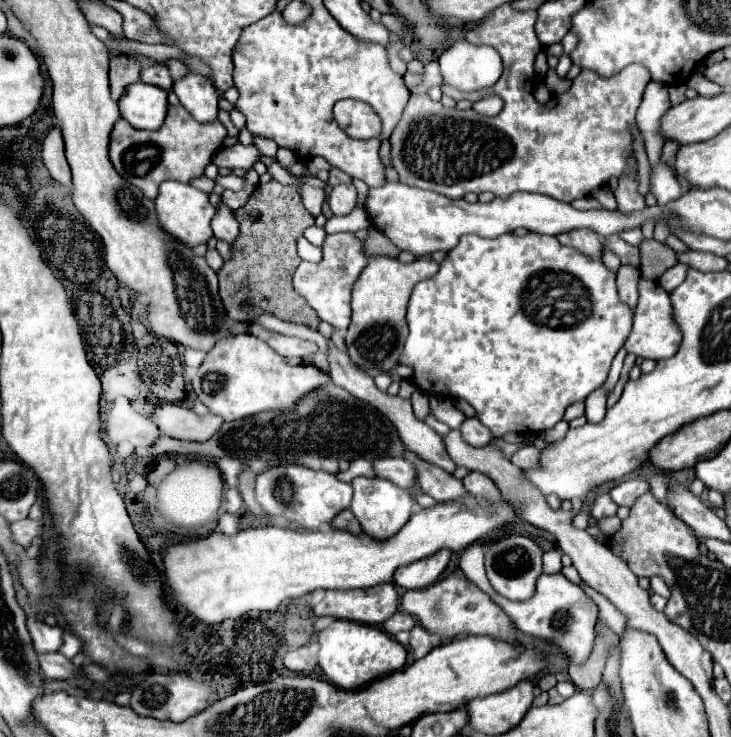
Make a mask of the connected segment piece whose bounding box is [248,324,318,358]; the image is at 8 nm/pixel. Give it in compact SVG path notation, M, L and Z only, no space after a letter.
M256 324L248 326L248 334L264 340L272 350L276 350L280 356L286 356L286 358L306 358L308 354L318 352L318 346L314 342L292 338L292 336L284 336L284 334L266 330L266 328L256 326Z

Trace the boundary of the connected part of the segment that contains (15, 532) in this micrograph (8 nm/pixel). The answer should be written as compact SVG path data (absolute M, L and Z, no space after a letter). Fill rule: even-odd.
M24 518L24 520L18 520L14 524L10 524L10 530L12 530L12 540L24 548L30 546L32 538L34 536L40 536L42 532L42 522L40 520L30 520L30 518Z

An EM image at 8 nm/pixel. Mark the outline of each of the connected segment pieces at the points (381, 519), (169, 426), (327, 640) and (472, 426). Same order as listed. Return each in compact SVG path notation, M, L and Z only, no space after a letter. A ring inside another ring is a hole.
M356 478L352 480L352 488L354 488L354 498L352 498L352 506L350 510L354 512L354 516L358 518L362 530L374 538L388 538L394 536L410 518L412 508L414 508L414 500L408 494L408 490L398 488L396 484L384 480L384 478Z
M162 404L160 408L156 408L152 418L162 434L192 442L210 440L224 422L220 420L220 416L212 416L212 414L198 416L192 410L182 408L180 404Z
M334 620L326 630L318 632L318 664L322 672L342 690L358 690L368 682L398 672L406 664L406 648L392 640L384 630L352 620Z
M468 418L468 420L462 424L460 432L462 432L464 440L466 440L468 444L472 444L472 446L486 446L486 444L490 444L490 442L494 440L492 434L488 432L488 428L486 428L484 424L480 424L478 418Z

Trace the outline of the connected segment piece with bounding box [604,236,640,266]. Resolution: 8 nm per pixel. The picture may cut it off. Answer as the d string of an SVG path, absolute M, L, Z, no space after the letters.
M610 236L604 240L604 246L610 248L622 264L630 264L630 266L640 266L640 250L636 246L630 246L628 242L624 242L618 236Z

